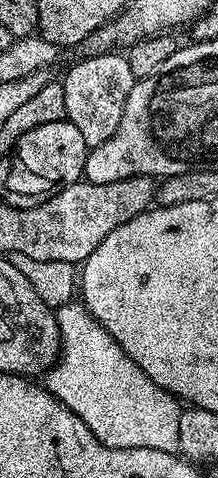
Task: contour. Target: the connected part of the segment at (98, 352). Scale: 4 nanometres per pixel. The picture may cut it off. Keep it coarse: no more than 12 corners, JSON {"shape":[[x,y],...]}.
{"shape":[[78,300],[45,388],[105,447],[174,453],[181,402]]}

